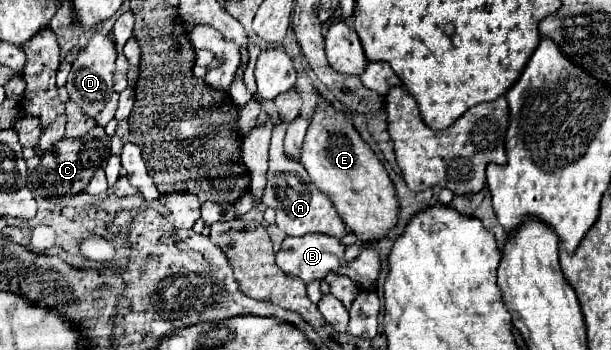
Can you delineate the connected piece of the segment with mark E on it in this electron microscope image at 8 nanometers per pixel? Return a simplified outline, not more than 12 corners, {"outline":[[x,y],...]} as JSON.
{"outline":[[331,104],[299,162],[361,244],[399,222],[395,186]]}

